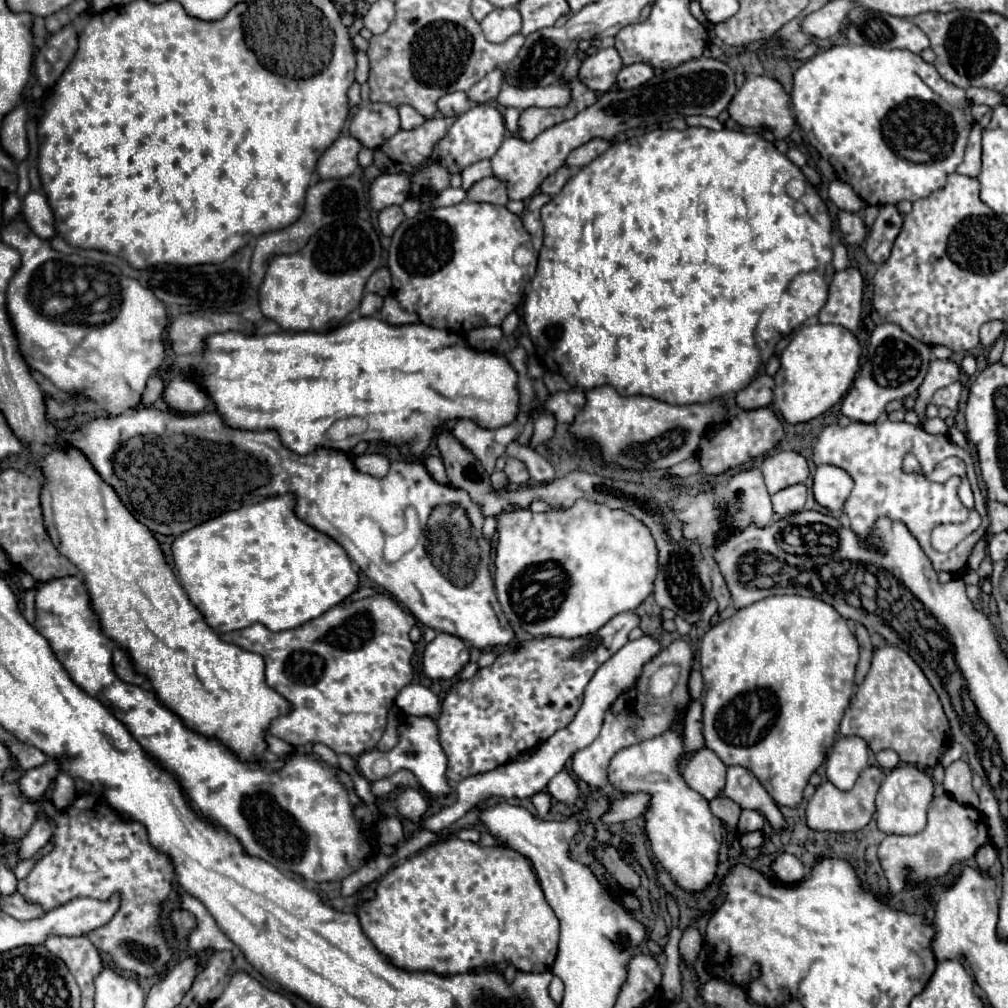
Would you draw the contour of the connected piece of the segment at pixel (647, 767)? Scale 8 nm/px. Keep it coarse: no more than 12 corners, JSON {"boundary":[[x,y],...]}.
{"boundary":[[683,733],[617,751],[609,783],[649,795],[653,855],[683,889],[715,877],[723,823],[679,769]]}

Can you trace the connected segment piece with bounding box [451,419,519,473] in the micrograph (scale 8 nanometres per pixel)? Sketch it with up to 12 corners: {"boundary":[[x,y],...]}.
{"boundary":[[467,419],[451,435],[493,473],[519,423],[489,431]]}

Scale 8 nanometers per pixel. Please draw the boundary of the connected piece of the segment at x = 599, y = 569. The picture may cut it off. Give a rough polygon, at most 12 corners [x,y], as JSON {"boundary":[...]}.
{"boundary":[[577,499],[497,515],[495,591],[527,633],[583,637],[659,571],[645,523]]}

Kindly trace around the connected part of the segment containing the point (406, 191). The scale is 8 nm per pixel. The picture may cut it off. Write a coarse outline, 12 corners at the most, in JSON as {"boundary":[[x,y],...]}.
{"boundary":[[383,173],[371,183],[381,211],[411,195],[409,173]]}

